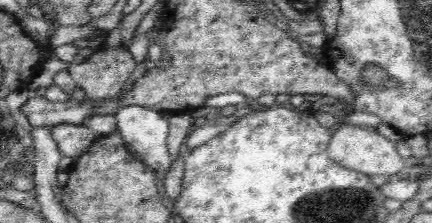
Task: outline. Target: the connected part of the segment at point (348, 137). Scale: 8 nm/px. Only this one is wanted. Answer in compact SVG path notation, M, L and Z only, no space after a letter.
M346 122L330 138L327 152L332 159L341 163L344 167L350 167L370 175L384 175L394 178L405 173L404 158L396 150L395 142L380 135L376 126L361 127L358 124L353 125Z

